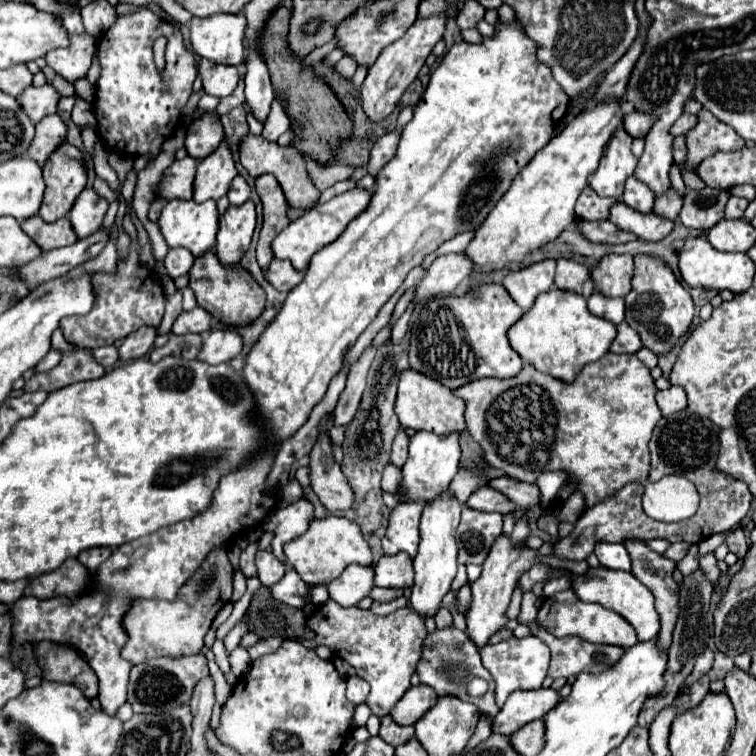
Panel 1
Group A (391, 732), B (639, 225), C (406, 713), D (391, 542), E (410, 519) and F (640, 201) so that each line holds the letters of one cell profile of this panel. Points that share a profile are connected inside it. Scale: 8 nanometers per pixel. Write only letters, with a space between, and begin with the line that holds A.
A
B
C
D E
F

